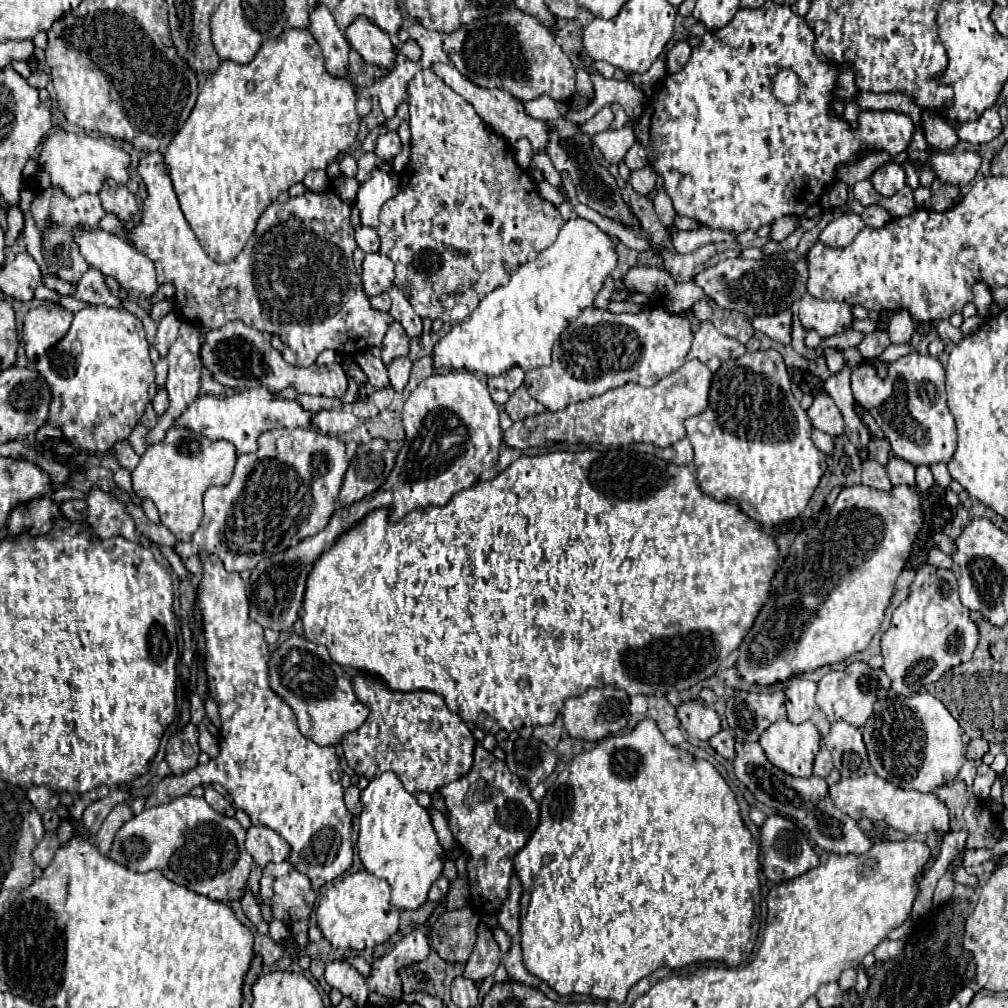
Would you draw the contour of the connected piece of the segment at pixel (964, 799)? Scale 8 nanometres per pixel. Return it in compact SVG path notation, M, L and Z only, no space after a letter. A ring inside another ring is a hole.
M956 781L952 785L944 785L936 791L940 801L948 807L950 813L950 831L966 831L968 839L964 849L992 849L998 839L994 831L998 829L996 817L990 813L986 803L982 803L964 781Z

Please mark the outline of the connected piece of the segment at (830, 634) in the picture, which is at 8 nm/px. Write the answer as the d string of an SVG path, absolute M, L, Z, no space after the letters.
M922 465L916 467L916 485L894 485L892 491L878 491L866 485L844 487L828 511L826 523L818 523L796 535L792 553L786 555L772 579L768 601L740 645L738 671L746 681L772 685L776 681L786 681L796 673L844 661L852 653L868 647L884 621L884 611L896 591L896 579L922 529L922 495L928 493L932 485L932 473Z

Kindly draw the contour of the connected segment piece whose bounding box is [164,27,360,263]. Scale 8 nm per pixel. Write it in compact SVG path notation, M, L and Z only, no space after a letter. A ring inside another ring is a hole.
M286 27L280 33L280 37L264 41L264 45L258 49L256 57L250 63L246 63L246 65L240 65L240 63L234 63L234 61L222 61L222 65L218 67L218 71L208 77L206 85L202 87L202 91L198 95L198 101L196 101L190 117L186 119L184 127L180 129L180 133L176 133L176 137L172 139L166 155L164 155L164 159L166 159L168 167L170 167L170 177L172 177L172 183L174 183L174 189L176 189L180 207L182 207L182 213L184 213L188 225L192 227L192 231L196 233L200 245L204 247L204 251L214 261L228 263L228 261L232 261L244 249L246 241L254 233L254 227L256 227L258 217L262 215L262 211L272 201L276 201L276 197L278 197L280 191L286 191L286 189L290 189L290 185L300 183L310 169L326 169L328 163L332 163L334 159L342 157L354 145L356 135L358 135L358 129L360 129L360 117L356 113L356 99L358 99L356 97L356 87L352 85L350 77L334 77L334 75L330 75L326 71L324 57L322 57L322 49L318 47L316 39L310 35L308 29L292 29L292 27Z

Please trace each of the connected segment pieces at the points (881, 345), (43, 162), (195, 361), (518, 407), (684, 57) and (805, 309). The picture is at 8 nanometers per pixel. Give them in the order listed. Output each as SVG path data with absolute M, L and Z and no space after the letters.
M876 329L876 331L868 333L868 335L862 339L862 343L858 345L858 349L860 349L862 357L868 361L868 359L872 359L872 357L878 357L888 345L890 345L888 333L882 331L882 329Z
M52 131L48 135L48 139L44 141L44 149L40 153L40 167L50 173L52 185L60 187L68 197L78 197L82 193L98 193L102 189L104 181L108 181L108 179L114 179L118 185L126 185L130 181L130 171L128 171L130 153L124 151L122 147L106 143L105 138L110 135L92 133L91 136L88 131L86 133L86 135L76 135L76 133L66 133L66 131Z
M182 323L180 325L180 335L176 339L176 343L170 347L168 351L168 379L166 379L166 391L168 391L168 397L170 397L170 405L166 409L164 415L158 417L158 425L148 433L146 437L146 445L154 445L158 441L164 439L166 435L166 429L172 425L172 421L176 417L180 417L186 407L198 397L200 393L200 375L202 375L202 363L200 363L200 327L194 325L194 323Z
M522 385L520 389L516 389L516 391L510 395L508 403L506 403L506 413L510 415L512 421L520 421L520 419L526 419L526 417L530 417L530 415L538 415L538 413L542 413L542 411L544 411L544 405L538 403L536 399L532 399L532 397L528 395L528 391L526 391L524 385Z
M680 41L680 43L676 43L674 49L666 53L666 69L668 69L668 73L676 73L676 71L680 71L680 69L686 65L690 53L692 53L692 47L688 45L688 41Z
M804 295L800 299L800 309L798 309L800 321L806 331L814 329L818 335L832 337L840 335L844 331L852 329L852 305L846 301L824 301L824 299L814 299L812 295Z

